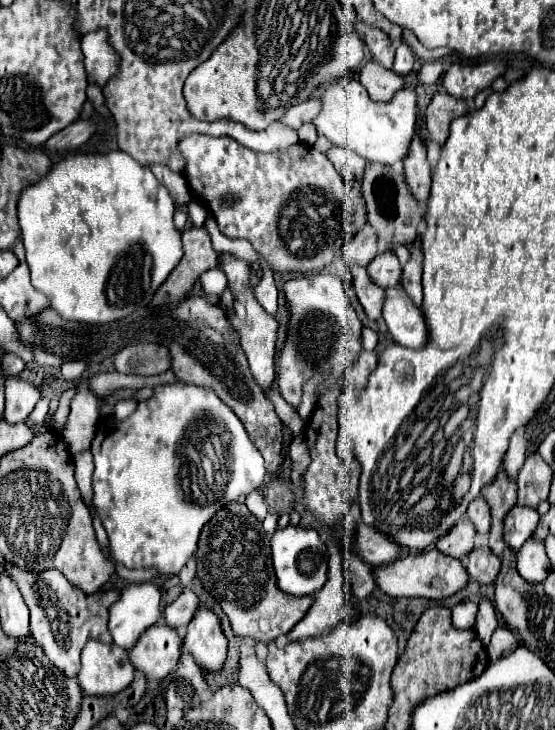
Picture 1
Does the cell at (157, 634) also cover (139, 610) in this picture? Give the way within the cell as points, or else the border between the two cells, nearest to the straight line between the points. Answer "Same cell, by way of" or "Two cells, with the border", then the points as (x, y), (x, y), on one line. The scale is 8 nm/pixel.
Two cells, with the border (127, 650), (130, 650), (137, 643), (138, 637), (144, 631), (147, 631), (148, 627), (151, 627), (152, 625), (155, 625), (159, 622)

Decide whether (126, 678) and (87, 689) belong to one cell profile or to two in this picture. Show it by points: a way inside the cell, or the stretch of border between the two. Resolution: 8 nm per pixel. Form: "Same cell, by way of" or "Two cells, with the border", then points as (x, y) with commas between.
Same cell, by way of (107, 687)

